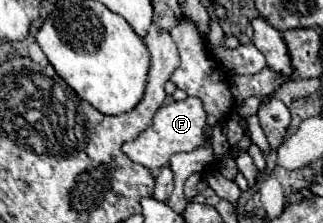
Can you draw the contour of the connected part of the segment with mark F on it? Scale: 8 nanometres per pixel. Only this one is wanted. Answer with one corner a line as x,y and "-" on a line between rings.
189,96
189,98
181,100
181,102
171,102
167,106
161,106
153,116
153,124
147,130
143,130
135,140
125,142
121,146
121,150
133,162
137,162
137,164
141,164
141,166
145,166
149,170
169,166
171,154
175,154
175,152
191,152
191,150
195,150
197,146
203,144
203,140
205,140
205,136
203,136
205,124
207,124
207,114
205,114
203,102
199,98

